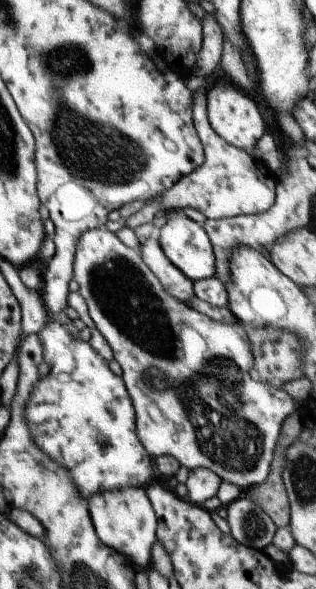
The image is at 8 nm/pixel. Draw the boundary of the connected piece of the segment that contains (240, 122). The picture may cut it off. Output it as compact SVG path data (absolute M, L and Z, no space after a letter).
M230 79L216 82L207 91L209 124L226 142L252 153L254 144L266 133L266 125L257 103L257 99L252 94L242 91Z

